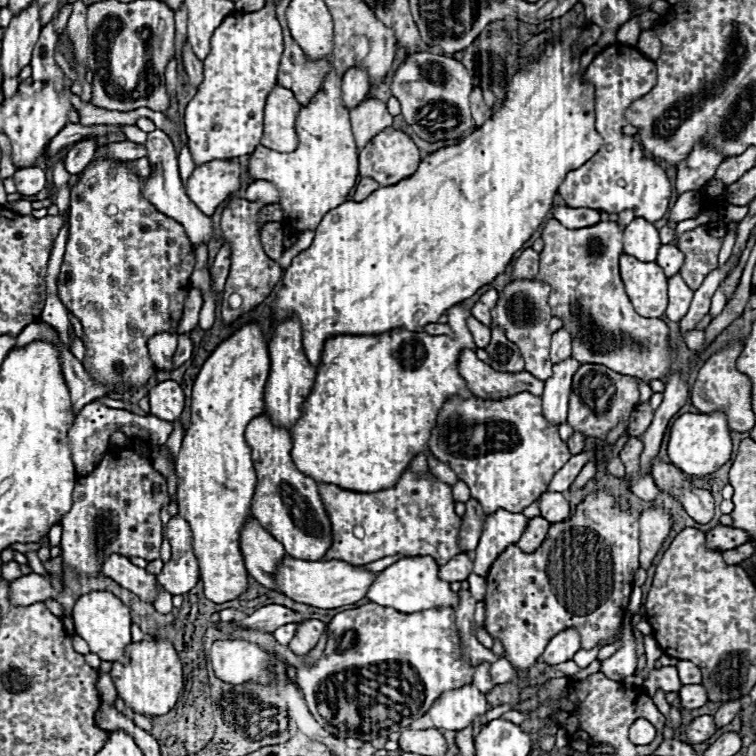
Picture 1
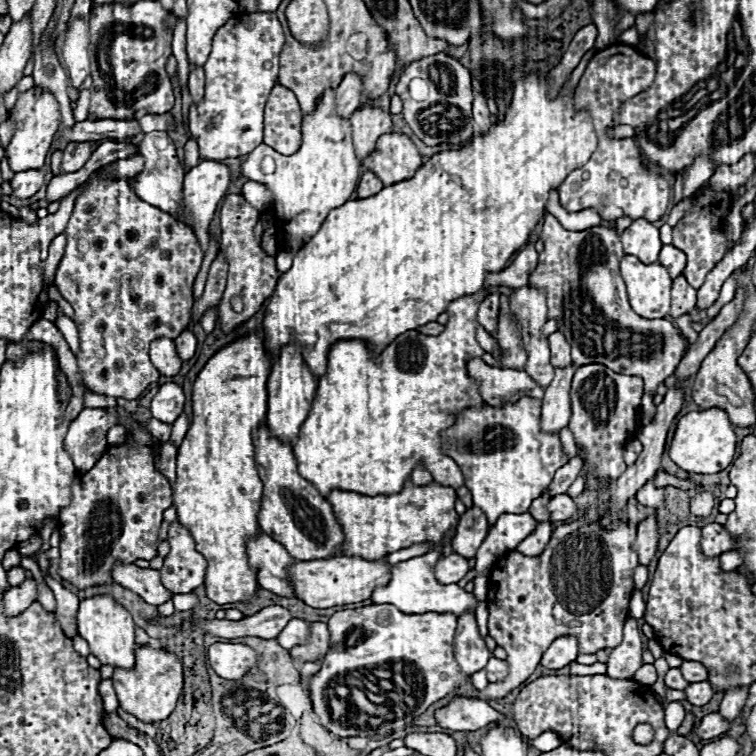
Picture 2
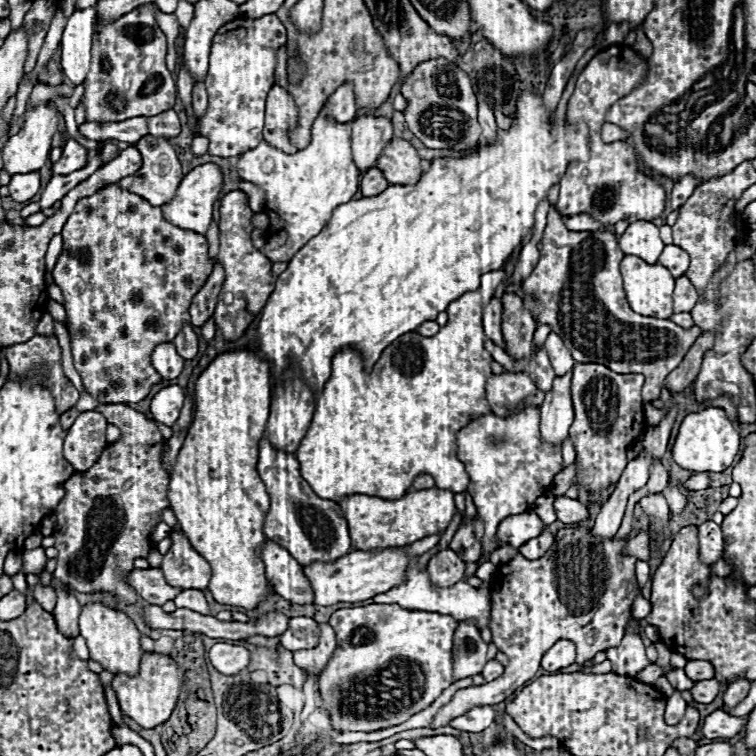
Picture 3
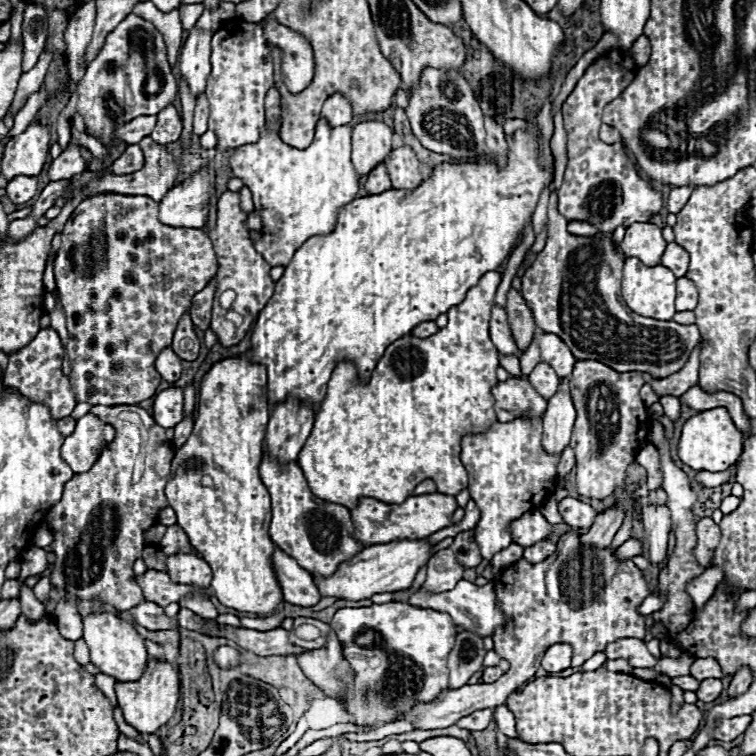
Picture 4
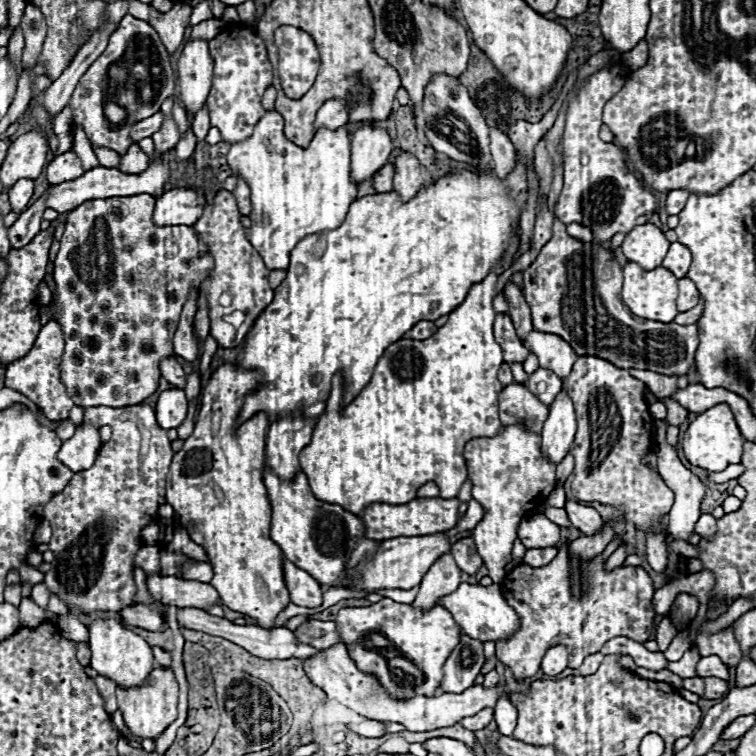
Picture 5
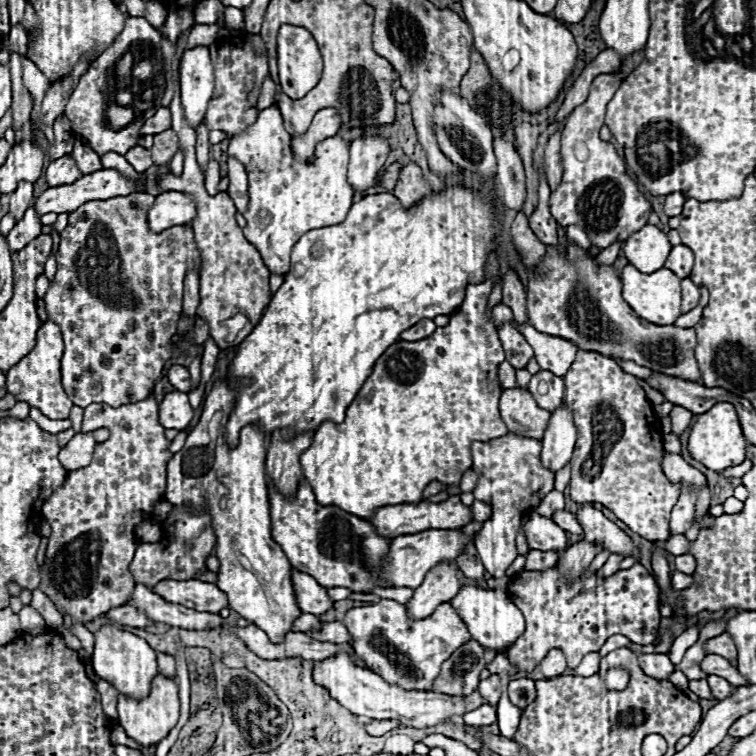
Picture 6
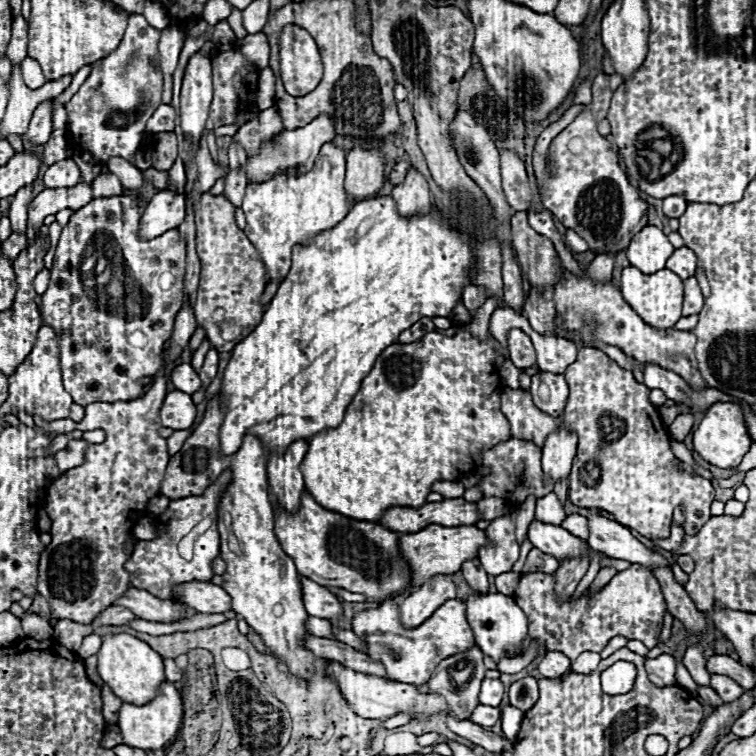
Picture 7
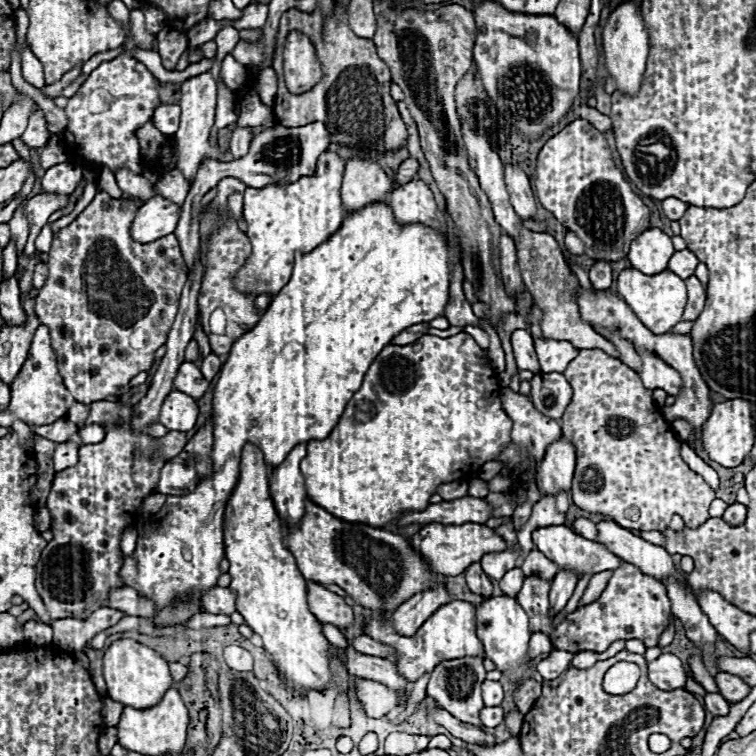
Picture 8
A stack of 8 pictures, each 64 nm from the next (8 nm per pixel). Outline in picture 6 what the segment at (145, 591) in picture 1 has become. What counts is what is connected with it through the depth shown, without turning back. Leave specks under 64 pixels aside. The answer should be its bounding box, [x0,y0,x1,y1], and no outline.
[154,580,228,614]

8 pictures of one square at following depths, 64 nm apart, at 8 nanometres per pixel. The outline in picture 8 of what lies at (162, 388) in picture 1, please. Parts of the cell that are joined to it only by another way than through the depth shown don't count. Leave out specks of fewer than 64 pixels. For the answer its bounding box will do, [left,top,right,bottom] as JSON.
[158,390,198,432]

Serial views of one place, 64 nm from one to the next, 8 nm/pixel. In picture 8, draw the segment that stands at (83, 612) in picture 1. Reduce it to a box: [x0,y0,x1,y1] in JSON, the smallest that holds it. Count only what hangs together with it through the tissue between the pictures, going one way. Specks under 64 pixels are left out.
[104,640,174,710]

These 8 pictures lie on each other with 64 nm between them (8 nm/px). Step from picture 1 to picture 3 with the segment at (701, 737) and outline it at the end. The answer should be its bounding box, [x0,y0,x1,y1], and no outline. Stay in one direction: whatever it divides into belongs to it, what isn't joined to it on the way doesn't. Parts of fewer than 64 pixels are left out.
[702,710,746,740]

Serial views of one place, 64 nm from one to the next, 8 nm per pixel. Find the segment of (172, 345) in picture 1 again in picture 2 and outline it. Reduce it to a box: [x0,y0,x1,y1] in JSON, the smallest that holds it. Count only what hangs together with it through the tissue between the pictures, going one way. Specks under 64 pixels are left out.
[150,338,182,376]

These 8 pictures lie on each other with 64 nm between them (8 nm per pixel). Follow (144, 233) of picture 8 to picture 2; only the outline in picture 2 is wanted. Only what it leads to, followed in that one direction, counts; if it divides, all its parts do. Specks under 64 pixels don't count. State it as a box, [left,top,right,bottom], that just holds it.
[182,160,230,250]

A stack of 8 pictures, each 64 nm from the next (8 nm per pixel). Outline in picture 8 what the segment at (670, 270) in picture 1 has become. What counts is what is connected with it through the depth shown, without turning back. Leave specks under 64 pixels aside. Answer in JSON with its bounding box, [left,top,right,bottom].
[668,250,698,278]

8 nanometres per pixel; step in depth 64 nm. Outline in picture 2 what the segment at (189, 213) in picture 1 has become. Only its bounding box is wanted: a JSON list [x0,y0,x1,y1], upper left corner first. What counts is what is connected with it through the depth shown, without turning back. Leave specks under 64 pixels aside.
[130,132,184,214]

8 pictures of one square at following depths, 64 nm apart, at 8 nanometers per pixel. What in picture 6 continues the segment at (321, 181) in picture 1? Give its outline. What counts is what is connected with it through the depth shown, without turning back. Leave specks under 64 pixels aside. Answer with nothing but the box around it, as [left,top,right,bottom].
[228,106,354,274]

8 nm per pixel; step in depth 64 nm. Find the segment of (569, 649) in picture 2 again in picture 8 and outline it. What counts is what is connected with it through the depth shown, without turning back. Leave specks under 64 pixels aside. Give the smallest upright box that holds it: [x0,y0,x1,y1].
[536,650,574,680]

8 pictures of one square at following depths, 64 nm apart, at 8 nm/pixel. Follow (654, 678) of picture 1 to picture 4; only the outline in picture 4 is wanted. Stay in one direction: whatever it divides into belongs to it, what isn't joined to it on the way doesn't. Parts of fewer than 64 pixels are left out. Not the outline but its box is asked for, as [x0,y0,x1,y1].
[672,676,700,692]

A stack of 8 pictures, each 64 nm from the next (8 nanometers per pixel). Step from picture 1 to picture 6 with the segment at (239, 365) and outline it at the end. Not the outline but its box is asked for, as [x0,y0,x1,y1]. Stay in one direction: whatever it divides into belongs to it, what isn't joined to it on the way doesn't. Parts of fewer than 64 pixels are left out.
[164,380,302,644]

